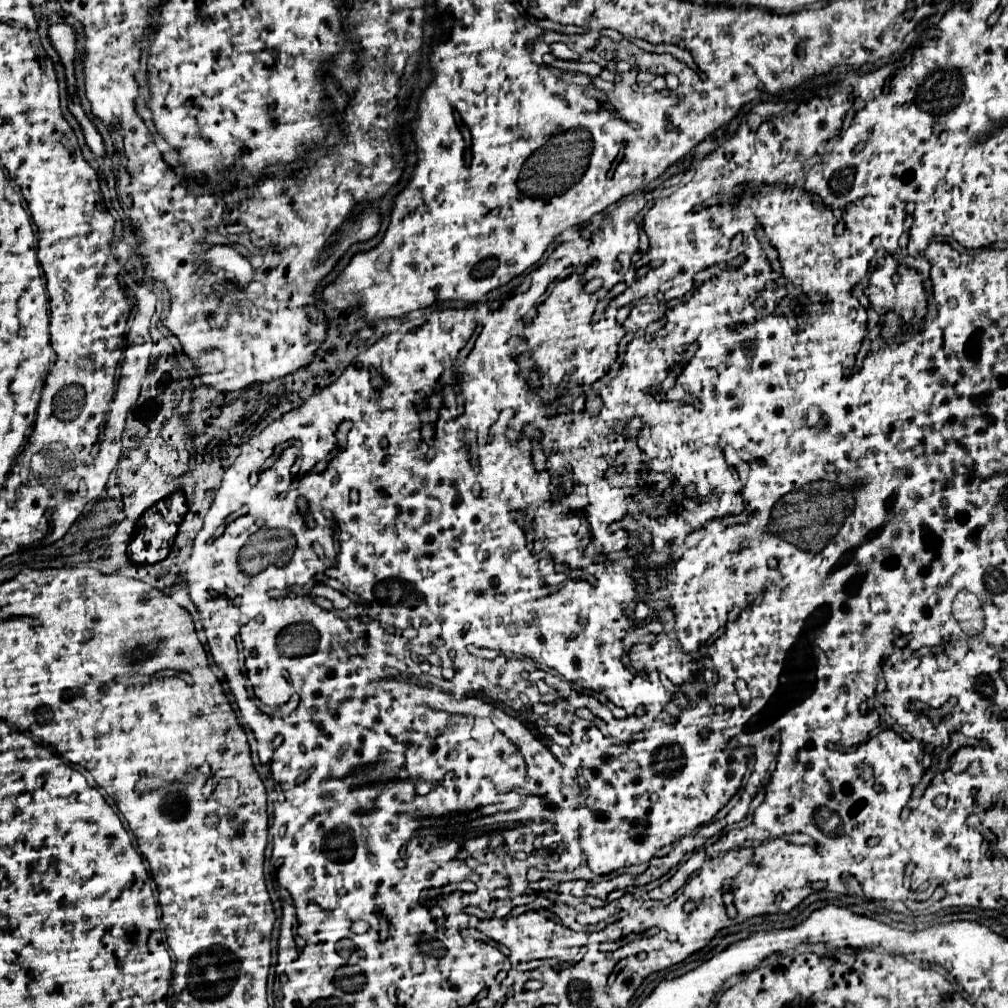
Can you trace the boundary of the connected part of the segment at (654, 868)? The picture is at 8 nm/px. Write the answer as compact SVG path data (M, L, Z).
M673 849L668 855L662 858L654 857L647 870L637 876L637 879L641 879L641 886L667 874L672 867L677 866L681 862L683 856L684 854L681 851L677 852Z

